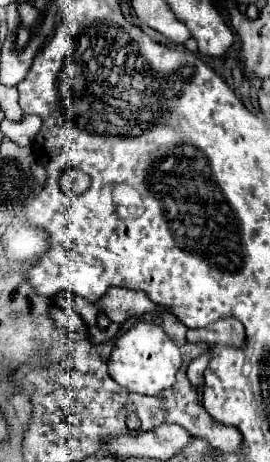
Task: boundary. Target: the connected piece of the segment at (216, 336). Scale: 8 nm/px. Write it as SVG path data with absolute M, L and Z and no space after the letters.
M222 318L214 324L208 324L206 328L196 328L186 332L188 342L204 342L206 344L230 344L230 346L242 346L244 344L244 326L242 322L234 318Z

